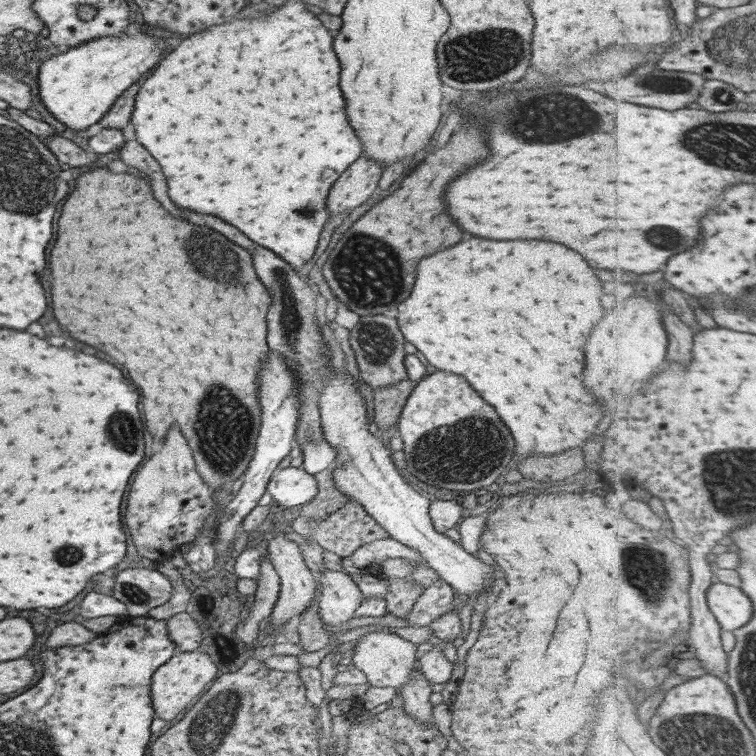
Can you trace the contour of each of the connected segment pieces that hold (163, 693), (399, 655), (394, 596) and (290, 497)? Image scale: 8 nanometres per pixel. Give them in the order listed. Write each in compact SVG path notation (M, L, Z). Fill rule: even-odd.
M195 650L174 654L167 662L157 667L151 675L149 698L151 698L151 706L155 712L155 718L161 718L166 722L173 720L217 676L217 667L205 653Z
M379 630L379 632L367 632L361 639L350 648L351 662L350 665L358 668L369 682L370 686L391 686L400 690L404 682L412 675L412 670L417 667L417 657L419 647L410 641L399 638L393 632Z
M386 578L389 586L387 586L387 592L383 599L386 604L386 613L404 618L409 614L413 603L424 588L421 588L419 584L411 584L409 579L405 578Z
M292 467L276 469L266 484L266 493L283 507L304 505L317 494L318 483L314 475Z

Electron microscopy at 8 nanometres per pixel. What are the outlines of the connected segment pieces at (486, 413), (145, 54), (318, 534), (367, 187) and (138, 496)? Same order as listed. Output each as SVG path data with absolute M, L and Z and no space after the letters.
M435 371L416 381L396 424L396 434L403 443L404 474L415 476L439 491L471 493L477 488L494 488L495 478L505 470L515 444L495 410L461 376L451 372Z
M135 28L119 36L103 36L88 40L40 63L37 73L37 96L45 110L65 128L83 130L99 122L121 93L137 80L145 78L145 72L151 70L161 60L161 52L165 50L165 46L167 46L165 40L149 36L149 33L143 33L143 30Z
M349 500L335 512L328 514L322 520L310 520L306 516L299 515L291 523L293 532L297 532L305 539L314 540L325 550L325 554L335 553L341 559L350 556L351 553L362 544L373 543L379 539L386 539L388 534L379 526L362 507L355 501Z
M359 156L345 172L335 180L327 194L327 212L329 216L351 210L365 202L377 188L381 176L381 166L373 160Z
M169 428L161 446L153 446L154 453L135 470L127 494L123 524L127 526L139 555L146 562L161 562L177 551L181 544L192 542L214 509L215 500L212 500L211 488L199 476L192 452L179 430Z

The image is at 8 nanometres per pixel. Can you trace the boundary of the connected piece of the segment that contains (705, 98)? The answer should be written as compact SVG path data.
M709 79L696 106L713 113L723 113L739 110L739 104L745 103L745 100L747 100L747 94L744 91L727 82Z

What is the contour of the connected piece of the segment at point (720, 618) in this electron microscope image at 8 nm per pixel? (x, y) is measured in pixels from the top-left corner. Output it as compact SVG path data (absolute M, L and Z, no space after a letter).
M715 581L708 591L708 605L723 630L735 632L752 620L751 598L739 587Z

